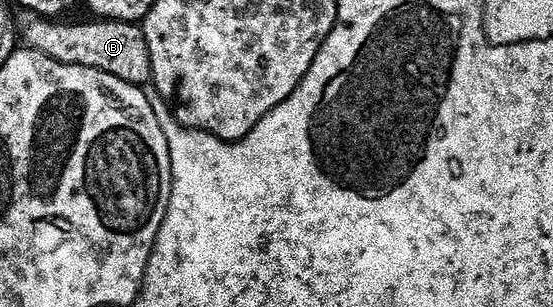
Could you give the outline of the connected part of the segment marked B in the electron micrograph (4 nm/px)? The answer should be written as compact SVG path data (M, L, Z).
M31 19L23 29L23 37L21 33L21 41L26 48L43 53L49 59L57 59L57 63L105 71L109 75L117 75L122 81L128 81L130 85L146 86L146 81L148 84L152 80L151 56L142 24L134 21L90 20L66 25L63 19Z

